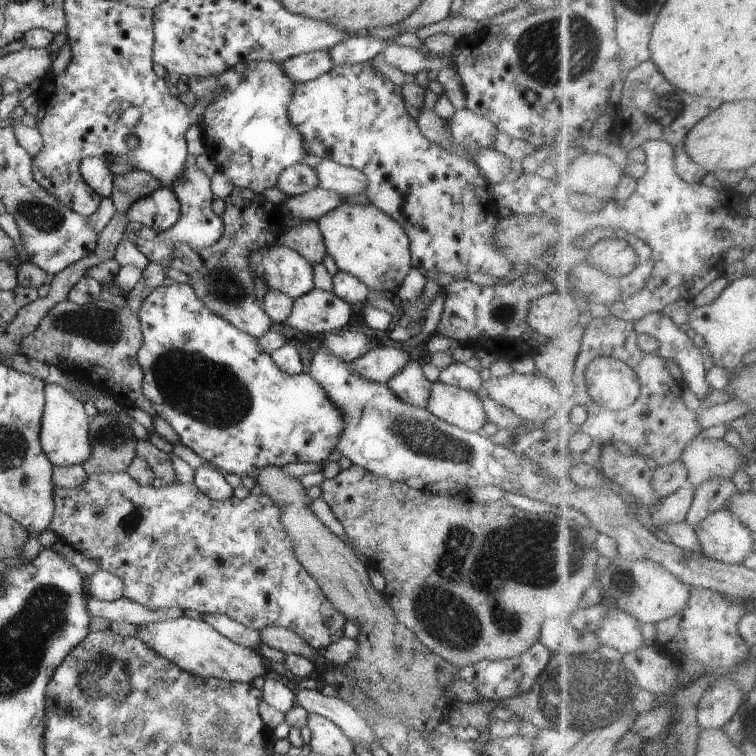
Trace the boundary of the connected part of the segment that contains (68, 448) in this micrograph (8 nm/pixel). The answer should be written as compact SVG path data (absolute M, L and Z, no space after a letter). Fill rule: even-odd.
M55 383L45 384L45 408L41 419L39 442L41 450L53 467L82 465L90 459L92 449L90 418L86 415L84 405L65 387Z

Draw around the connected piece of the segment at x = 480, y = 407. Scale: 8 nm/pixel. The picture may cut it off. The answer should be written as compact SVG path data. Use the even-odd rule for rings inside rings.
M434 382L429 404L426 406L436 418L464 431L479 433L488 420L484 404L478 394L451 385Z

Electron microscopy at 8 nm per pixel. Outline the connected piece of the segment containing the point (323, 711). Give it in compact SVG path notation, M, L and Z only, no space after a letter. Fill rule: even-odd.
M300 690L296 692L295 700L308 713L321 715L336 724L353 741L366 742L371 751L371 744L375 734L361 718L357 710L341 700L339 697L323 696L317 690Z

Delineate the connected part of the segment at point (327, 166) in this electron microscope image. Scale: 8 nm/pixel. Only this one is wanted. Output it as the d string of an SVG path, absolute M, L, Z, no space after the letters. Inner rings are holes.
M322 159L315 168L318 178L317 187L336 192L338 195L350 197L351 195L361 195L365 192L366 178L360 170L340 165L329 159Z

